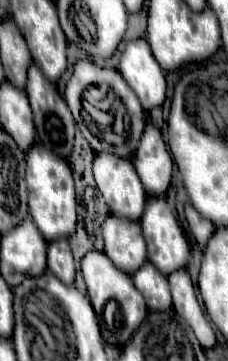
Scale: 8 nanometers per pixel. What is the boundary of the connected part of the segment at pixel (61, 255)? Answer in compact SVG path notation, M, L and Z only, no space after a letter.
M67 238L61 242L49 242L47 250L47 268L65 284L75 282L75 260L71 254L71 246Z

